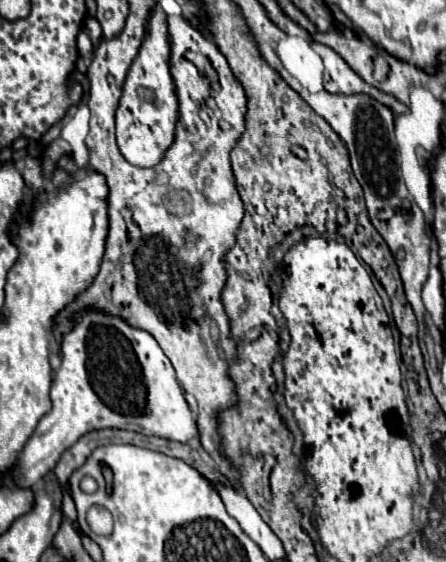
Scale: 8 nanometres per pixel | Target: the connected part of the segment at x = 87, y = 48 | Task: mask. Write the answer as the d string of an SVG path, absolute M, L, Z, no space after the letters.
M85 30L79 32L79 36L77 36L77 46L79 46L79 52L81 52L83 58L91 58L91 56L93 56L93 46L91 46L91 40L89 40L89 36L87 36Z

